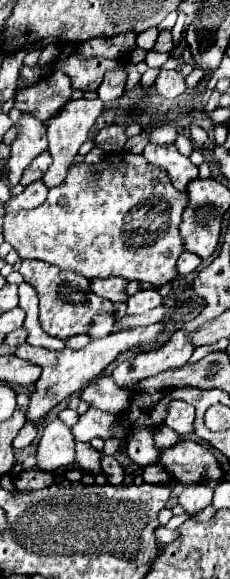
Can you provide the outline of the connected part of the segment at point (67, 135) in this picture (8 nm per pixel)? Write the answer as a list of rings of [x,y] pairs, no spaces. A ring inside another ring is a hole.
[[[78,99],[78,101],[68,101],[62,111],[58,115],[54,115],[50,121],[48,121],[48,153],[52,155],[52,165],[48,167],[48,171],[44,173],[42,181],[44,185],[48,187],[54,187],[54,185],[60,185],[62,179],[66,177],[68,169],[74,165],[74,157],[78,155],[78,149],[80,145],[88,139],[88,133],[90,133],[90,127],[94,125],[96,117],[102,115],[104,111],[104,103],[100,99]]]

